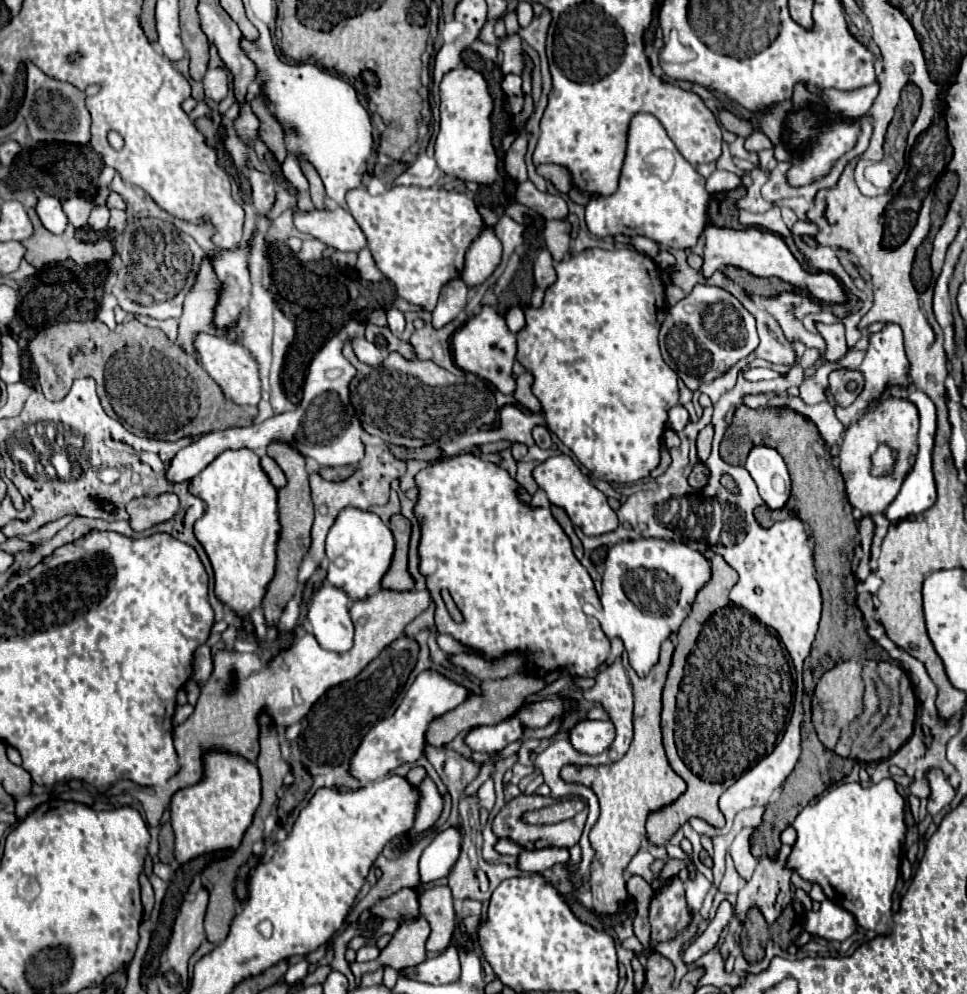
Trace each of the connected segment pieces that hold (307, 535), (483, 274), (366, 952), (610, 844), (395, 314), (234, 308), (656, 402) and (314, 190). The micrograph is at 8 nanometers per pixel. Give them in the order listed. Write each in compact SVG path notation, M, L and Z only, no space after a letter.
M271 442L267 446L267 454L281 466L281 470L287 476L287 484L279 490L281 532L279 532L279 542L277 542L277 570L275 570L275 578L269 582L265 598L263 598L263 610L265 610L267 624L275 626L277 620L281 618L287 602L295 594L299 564L311 546L313 502L311 502L311 492L309 492L309 474L305 470L305 458L297 450L293 450L293 446L289 446L287 442Z
M485 228L479 238L469 246L465 256L465 270L461 274L469 288L481 286L501 262L501 242L493 230Z
M364 946L356 952L356 961L368 962L377 958L380 950L376 946Z
M665 640L661 648L661 658L653 666L647 678L631 676L633 694L635 694L635 736L627 754L613 764L601 766L575 766L569 764L561 770L561 778L567 782L583 782L589 786L601 804L601 816L593 826L589 840L595 850L595 860L591 864L591 890L593 890L593 908L599 914L615 914L628 899L623 880L623 870L631 858L639 852L645 838L645 820L647 814L659 810L685 792L685 780L673 772L667 762L663 740L661 740L661 692L669 672L669 662L673 658L673 642Z
M391 308L391 310L387 312L387 322L389 322L391 332L393 332L395 336L401 336L401 332L403 332L403 328L405 328L405 318L403 318L403 312L399 312L399 310Z
M237 248L229 252L207 252L213 260L213 268L223 282L221 304L217 306L217 326L231 326L239 320L251 298L251 280L249 280L249 250Z
M619 248L619 250L585 250L575 258L563 260L555 264L557 270L557 282L547 288L545 292L545 300L541 308L523 308L525 318L527 318L527 326L517 334L517 360L533 372L535 382L533 382L533 394L541 400L543 404L543 412L547 418L547 426L551 432L557 434L557 438L577 456L577 460L597 478L605 480L605 482L621 482L621 484L629 484L629 482L637 482L645 476L649 476L651 470L657 468L659 464L659 448L661 448L661 436L667 428L667 412L677 406L679 402L679 388L677 388L677 374L673 370L669 370L669 366L665 364L665 360L661 358L661 350L659 350L659 328L661 322L667 314L667 304L665 304L665 286L661 280L661 272L659 266L645 254L639 254L633 248Z
M301 162L301 168L303 168L305 176L309 178L309 184L311 184L311 198L313 198L313 204L315 204L315 208L325 208L325 204L323 204L325 190L323 190L321 178L317 176L315 168L313 168L311 164L305 164L305 162Z

